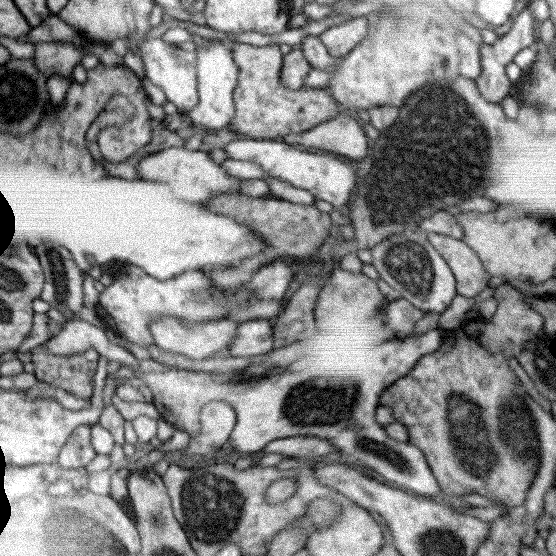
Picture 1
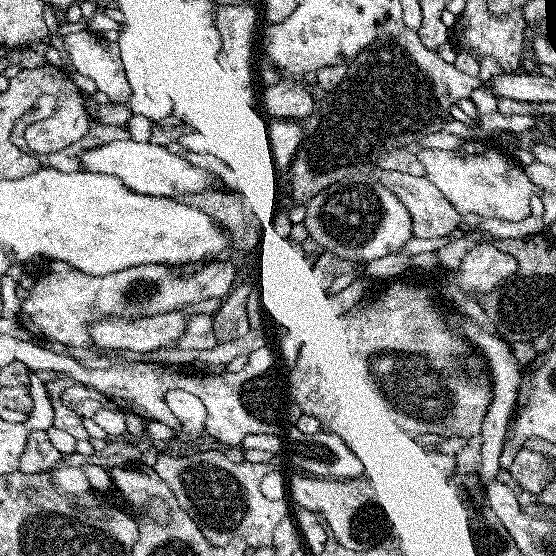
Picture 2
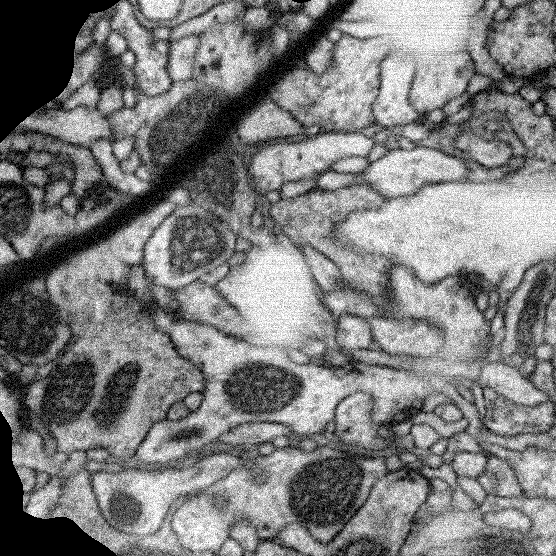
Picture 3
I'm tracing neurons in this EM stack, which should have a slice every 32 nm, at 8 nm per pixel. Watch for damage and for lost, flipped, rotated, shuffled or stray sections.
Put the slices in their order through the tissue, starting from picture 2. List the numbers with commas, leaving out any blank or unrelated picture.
2, 1, 3

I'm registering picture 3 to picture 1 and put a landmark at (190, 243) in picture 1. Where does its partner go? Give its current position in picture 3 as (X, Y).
(392, 238)

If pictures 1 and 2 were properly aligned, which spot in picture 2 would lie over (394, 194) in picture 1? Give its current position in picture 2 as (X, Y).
(341, 141)

